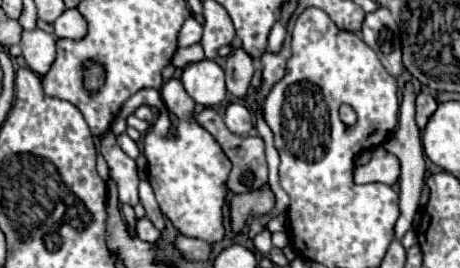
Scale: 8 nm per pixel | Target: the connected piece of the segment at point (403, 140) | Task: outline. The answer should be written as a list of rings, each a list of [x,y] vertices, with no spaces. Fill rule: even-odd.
[[[408,81],[402,89],[402,103],[400,103],[400,117],[398,117],[398,129],[382,143],[382,147],[390,153],[394,153],[400,163],[402,163],[402,173],[400,173],[400,217],[394,225],[394,235],[400,241],[404,237],[404,233],[412,227],[412,219],[414,213],[418,211],[418,201],[420,201],[420,193],[424,187],[424,175],[426,175],[426,167],[424,167],[424,149],[422,149],[422,141],[420,141],[420,129],[416,125],[416,93],[414,93],[414,85]]]

